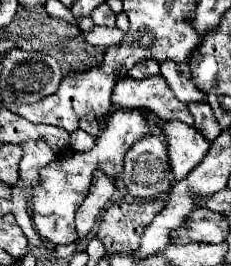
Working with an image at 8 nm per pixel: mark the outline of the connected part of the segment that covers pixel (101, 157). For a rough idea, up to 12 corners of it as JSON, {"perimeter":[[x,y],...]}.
{"perimeter":[[117,110],[89,152],[39,168],[33,226],[71,244],[75,210],[97,172],[117,180],[149,132],[147,110]]}

